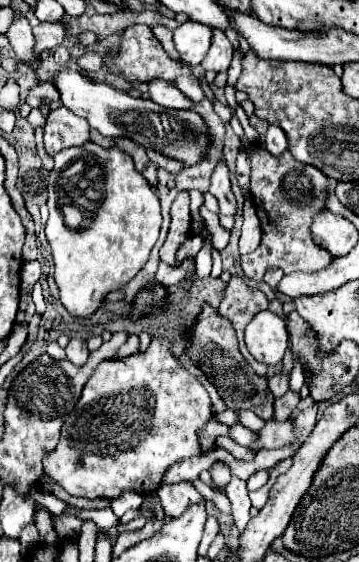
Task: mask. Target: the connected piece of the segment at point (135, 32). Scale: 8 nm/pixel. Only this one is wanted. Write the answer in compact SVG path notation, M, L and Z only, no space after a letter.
M134 24L128 26L122 36L120 36L120 44L118 50L116 48L108 48L108 54L104 56L104 64L108 68L108 72L122 76L124 80L128 80L130 84L134 82L152 82L152 80L166 80L172 82L178 90L182 90L184 96L188 96L192 102L200 102L200 98L204 96L202 88L200 88L200 80L192 74L192 70L188 66L184 66L182 62L172 60L164 48L160 46L160 42L156 42L156 36L152 34L152 30L144 24Z

